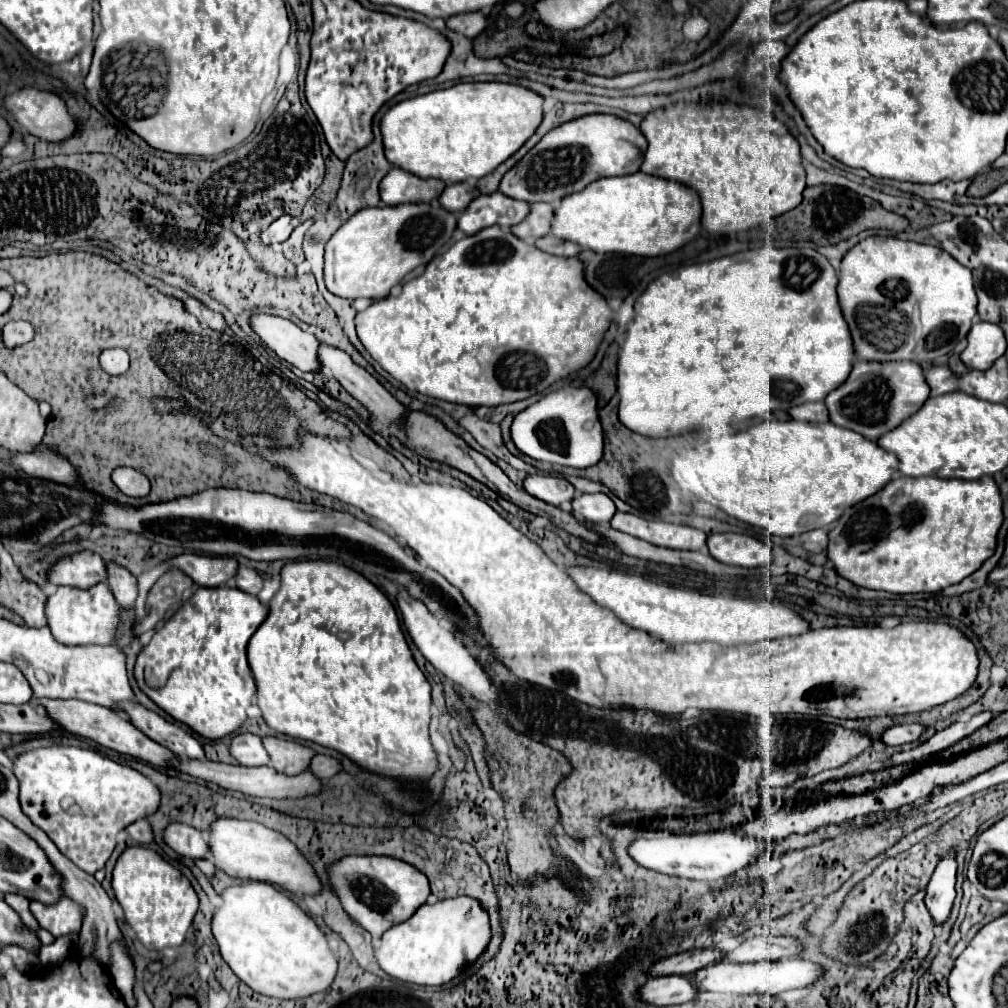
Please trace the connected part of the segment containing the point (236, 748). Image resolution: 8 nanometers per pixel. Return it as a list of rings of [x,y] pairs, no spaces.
[[[239,734],[231,742],[231,754],[243,766],[263,766],[269,764],[269,754],[261,742],[261,736]]]

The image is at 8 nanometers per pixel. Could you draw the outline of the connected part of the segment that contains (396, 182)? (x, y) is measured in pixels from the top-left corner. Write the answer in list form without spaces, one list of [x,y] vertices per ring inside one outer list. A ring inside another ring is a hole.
[[[393,168],[379,186],[381,200],[389,206],[405,202],[431,202],[441,196],[445,182],[439,178],[419,178],[407,170]]]

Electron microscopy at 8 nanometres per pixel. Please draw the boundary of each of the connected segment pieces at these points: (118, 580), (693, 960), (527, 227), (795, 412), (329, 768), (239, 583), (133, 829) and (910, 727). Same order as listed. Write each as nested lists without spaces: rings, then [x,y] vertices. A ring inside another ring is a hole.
[[[105,562],[105,564],[107,564],[107,584],[109,584],[117,604],[123,608],[135,608],[135,602],[137,602],[135,576],[115,562]]]
[[[689,950],[689,952],[681,952],[681,954],[673,954],[669,958],[661,958],[657,962],[653,962],[653,966],[649,966],[647,974],[651,978],[655,976],[687,976],[693,974],[695,970],[711,964],[711,962],[719,962],[721,954],[717,950]]]
[[[535,202],[533,204],[533,212],[529,214],[529,218],[517,226],[511,228],[511,232],[521,238],[521,240],[537,240],[543,238],[545,234],[551,232],[551,220],[553,220],[553,212],[555,208],[551,204],[545,202]]]
[[[809,402],[801,404],[789,410],[793,420],[805,420],[805,422],[829,422],[829,414],[823,402]]]
[[[319,754],[319,756],[315,756],[313,762],[311,762],[311,772],[317,774],[319,778],[329,780],[329,778],[333,778],[337,772],[341,772],[341,762],[339,762],[337,758],[333,758],[333,756],[323,756],[323,754]]]
[[[241,566],[241,568],[237,570],[237,576],[235,576],[235,586],[237,586],[239,590],[247,592],[247,594],[257,596],[257,594],[261,592],[261,588],[263,588],[263,578],[259,576],[257,570]]]
[[[137,820],[133,822],[129,828],[127,828],[129,836],[137,842],[137,844],[149,844],[153,842],[153,830],[151,830],[151,824],[147,820]]]
[[[893,724],[881,734],[881,742],[885,746],[901,746],[917,740],[923,734],[923,726],[919,724]]]

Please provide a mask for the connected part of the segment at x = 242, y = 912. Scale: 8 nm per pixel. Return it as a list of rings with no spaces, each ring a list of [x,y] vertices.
[[[245,882],[239,886],[229,886],[221,896],[223,906],[213,918],[213,934],[223,960],[251,990],[279,1000],[291,1000],[325,992],[333,984],[337,974],[337,958],[313,918],[309,918],[291,898],[265,882]]]

